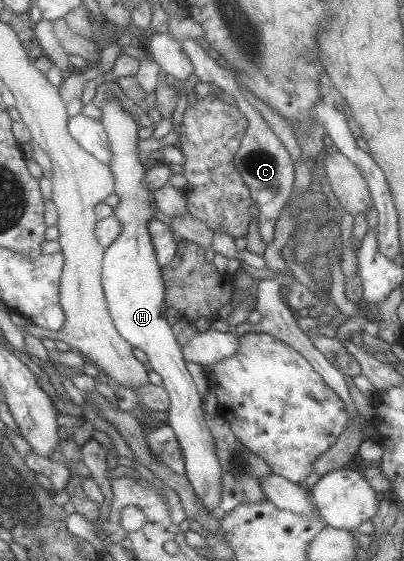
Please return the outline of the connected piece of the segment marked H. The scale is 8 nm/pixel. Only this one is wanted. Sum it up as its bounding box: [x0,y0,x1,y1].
[100,94,220,513]

